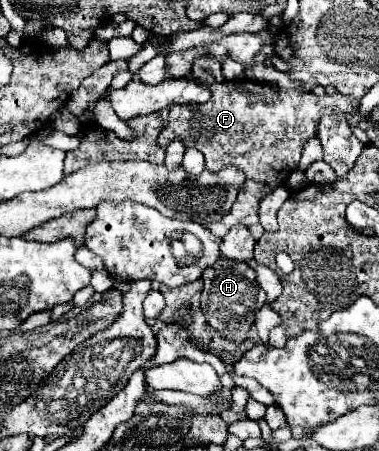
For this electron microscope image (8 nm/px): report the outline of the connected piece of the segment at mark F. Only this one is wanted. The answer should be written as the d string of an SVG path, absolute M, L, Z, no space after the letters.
M192 73L186 75L188 81L196 81L206 85L212 91L210 101L200 103L200 105L172 105L168 111L168 119L166 125L162 129L162 133L158 135L160 145L166 147L170 141L180 139L186 143L186 147L196 147L204 153L206 157L206 167L210 171L218 171L220 167L232 163L238 165L240 169L246 171L246 183L242 185L242 189L238 191L238 199L232 205L232 211L218 223L210 223L208 229L216 235L216 237L224 237L228 233L228 229L236 223L240 225L254 225L258 223L258 203L264 195L268 195L272 189L276 189L278 185L286 183L290 171L294 171L298 167L298 161L302 157L302 147L306 145L306 141L310 137L314 137L318 119L324 113L354 113L358 111L358 101L350 101L350 97L342 97L340 93L336 95L314 95L314 93L302 93L296 89L278 89L260 81L250 81L250 79L238 79L238 81L220 81L220 83L204 83L198 77L194 77Z

